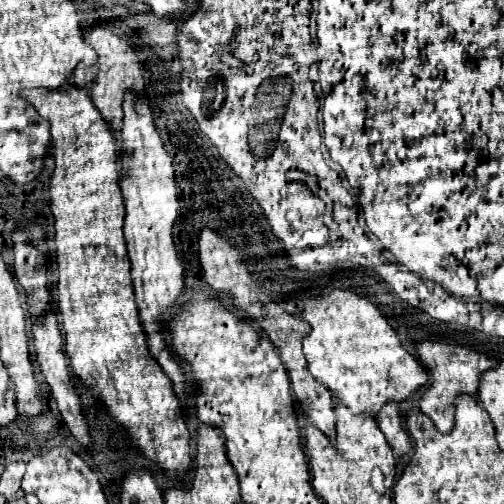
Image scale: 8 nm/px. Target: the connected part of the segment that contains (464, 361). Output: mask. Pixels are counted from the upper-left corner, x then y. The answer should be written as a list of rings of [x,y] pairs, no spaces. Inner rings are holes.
[[[422,342],[422,344],[418,344],[416,350],[422,356],[422,362],[430,374],[430,384],[426,386],[424,398],[420,400],[420,410],[434,422],[434,426],[442,434],[448,434],[448,430],[454,428],[454,400],[460,394],[476,396],[482,374],[486,370],[492,370],[494,366],[498,366],[498,360],[492,356],[478,354],[474,350],[462,348],[462,346],[444,344],[444,342]]]

